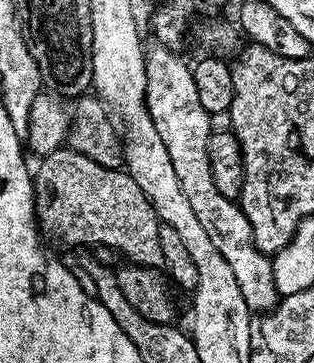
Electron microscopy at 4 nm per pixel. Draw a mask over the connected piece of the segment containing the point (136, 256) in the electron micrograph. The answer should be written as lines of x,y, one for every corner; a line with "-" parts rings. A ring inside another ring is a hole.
61,148
52,151
43,157
32,174
34,183
34,216
38,220
41,233
54,238
59,238
62,242
67,242
70,246
92,246
99,248
102,246
118,251
119,255
126,254
131,263
139,267
162,266
164,252
160,250
160,228
162,223
158,221
158,213
152,208
148,196
140,192
140,184
132,180
132,176
126,173
125,169
113,170
104,168
96,164
96,160
88,160
80,152
69,148

